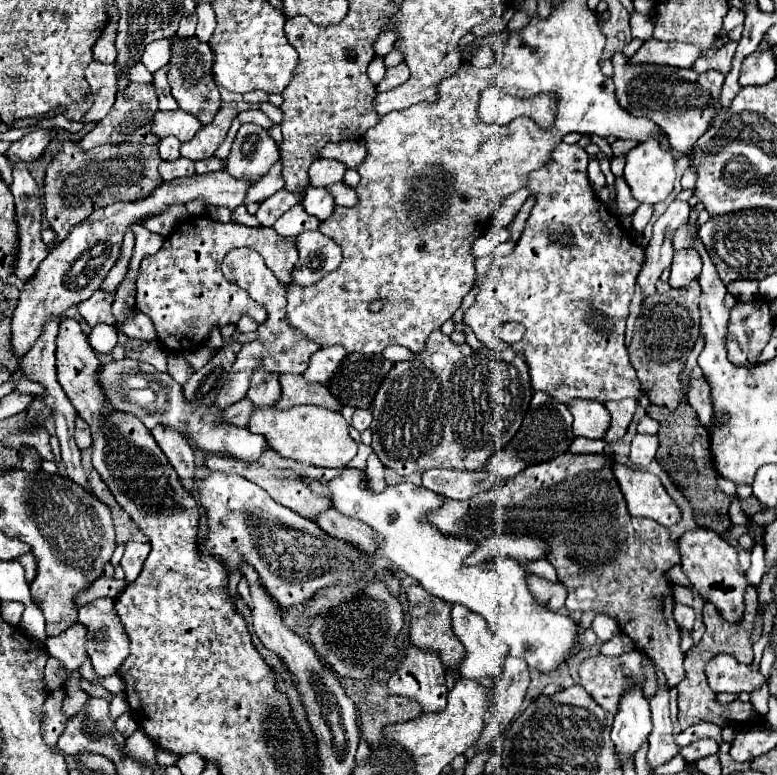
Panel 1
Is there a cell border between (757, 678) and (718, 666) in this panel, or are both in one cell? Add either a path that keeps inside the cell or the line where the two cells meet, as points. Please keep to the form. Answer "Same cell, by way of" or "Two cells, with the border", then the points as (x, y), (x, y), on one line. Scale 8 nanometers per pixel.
Same cell, by way of (738, 674)

